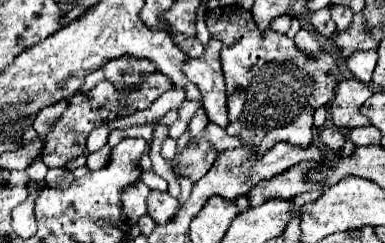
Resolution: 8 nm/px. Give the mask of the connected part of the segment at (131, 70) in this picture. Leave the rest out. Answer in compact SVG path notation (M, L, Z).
M121 56L114 60L110 60L104 68L98 68L96 72L88 74L88 80L84 80L84 86L80 88L80 92L88 92L92 90L98 82L108 80L114 84L116 90L120 88L138 88L142 82L144 74L152 74L156 72L152 68L152 62L148 60L136 60L132 56Z

